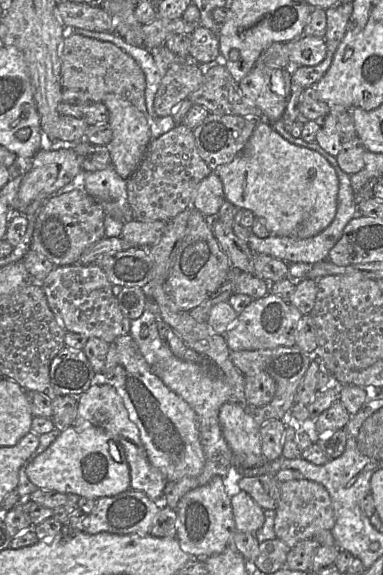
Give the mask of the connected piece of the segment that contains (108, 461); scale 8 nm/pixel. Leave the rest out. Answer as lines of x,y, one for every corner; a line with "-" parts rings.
71,425
60,432
50,446
28,464
26,474
40,489
76,494
94,500
116,496
130,489
130,469
123,446
111,434
94,425

